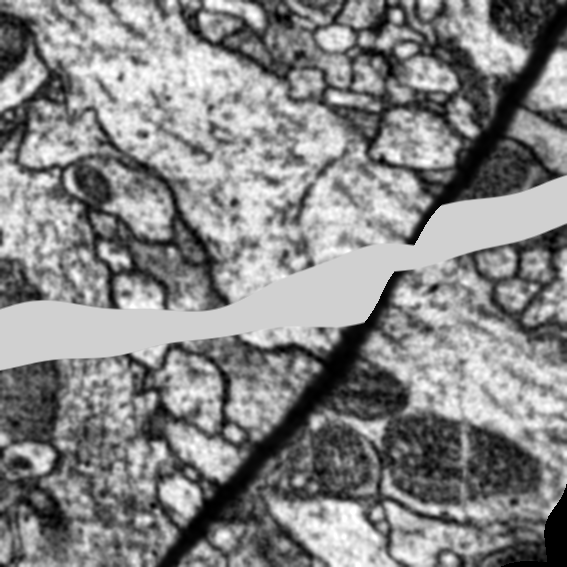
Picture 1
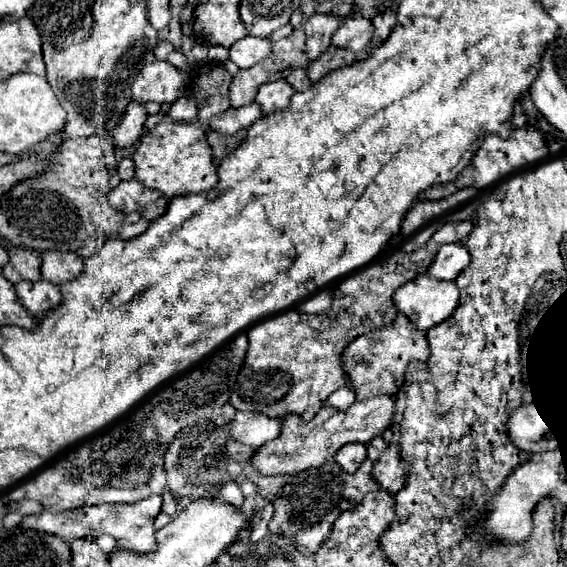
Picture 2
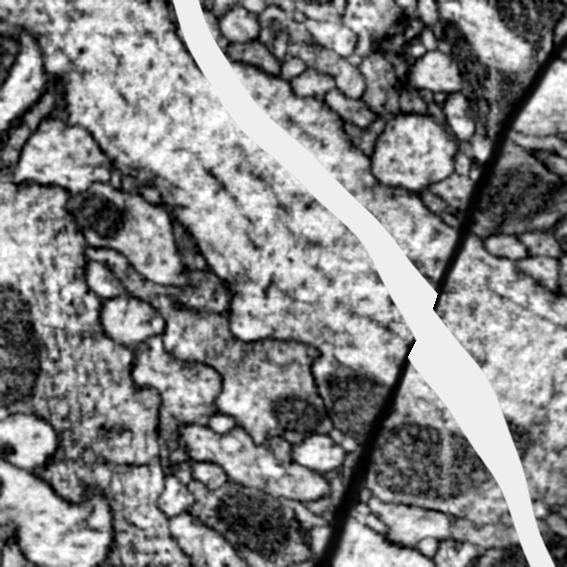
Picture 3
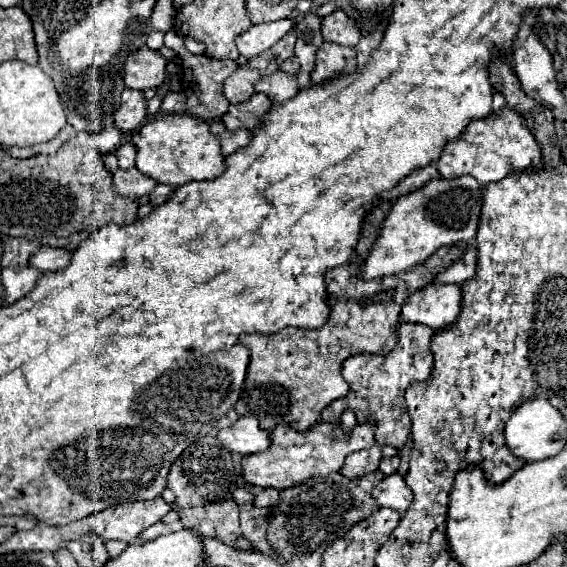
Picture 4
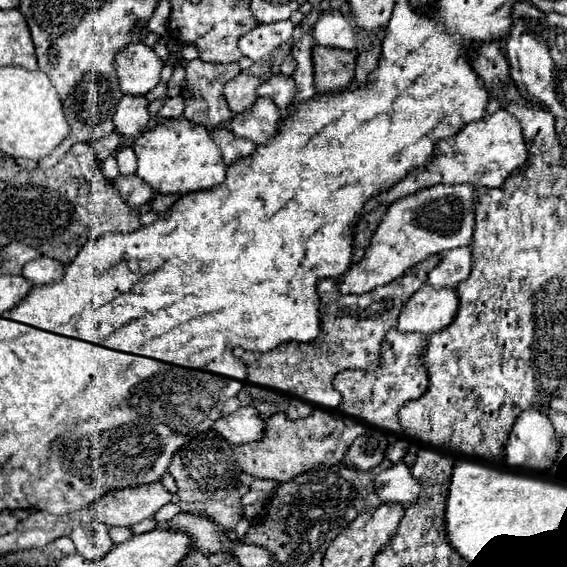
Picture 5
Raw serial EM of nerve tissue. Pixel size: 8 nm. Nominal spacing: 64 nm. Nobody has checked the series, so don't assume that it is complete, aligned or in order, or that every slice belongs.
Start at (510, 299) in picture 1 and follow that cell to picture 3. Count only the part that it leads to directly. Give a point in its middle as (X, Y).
(542, 271)

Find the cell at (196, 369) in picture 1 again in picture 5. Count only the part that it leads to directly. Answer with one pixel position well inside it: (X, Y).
(371, 401)

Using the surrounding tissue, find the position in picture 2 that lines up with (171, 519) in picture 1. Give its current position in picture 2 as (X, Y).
(408, 481)

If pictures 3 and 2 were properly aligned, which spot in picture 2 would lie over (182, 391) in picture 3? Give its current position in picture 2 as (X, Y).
(378, 369)

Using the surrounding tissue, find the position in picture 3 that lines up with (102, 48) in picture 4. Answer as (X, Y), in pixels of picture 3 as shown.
(484, 50)

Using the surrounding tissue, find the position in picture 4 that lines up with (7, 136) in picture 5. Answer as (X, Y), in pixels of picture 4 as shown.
(9, 128)

